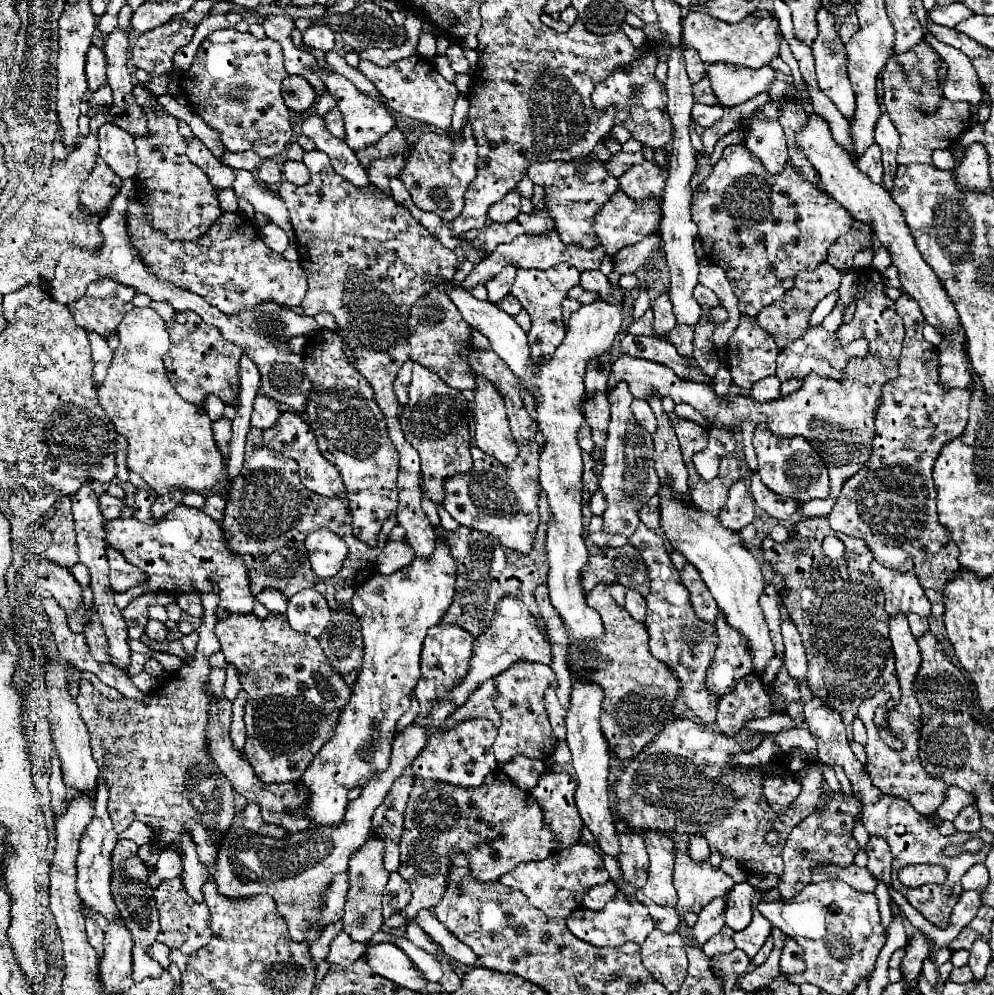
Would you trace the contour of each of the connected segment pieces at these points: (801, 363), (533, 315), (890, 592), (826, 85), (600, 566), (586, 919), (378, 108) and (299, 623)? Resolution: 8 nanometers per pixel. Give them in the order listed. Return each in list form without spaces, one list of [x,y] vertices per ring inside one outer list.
[[[818,325],[818,327],[810,327],[804,337],[796,339],[792,345],[788,345],[778,355],[776,377],[780,381],[788,381],[788,379],[806,379],[810,373],[818,373],[820,377],[830,377],[830,379],[840,381],[842,369],[846,369],[848,361],[852,357],[866,357],[866,355],[868,355],[868,341],[856,339],[856,341],[852,341],[848,345],[842,345],[838,341],[836,333],[828,333],[822,325]]]
[[[558,263],[550,267],[548,271],[536,271],[536,269],[518,269],[518,275],[514,279],[510,295],[520,301],[520,305],[528,311],[532,327],[528,331],[528,347],[530,347],[530,357],[538,365],[548,363],[556,348],[566,333],[564,321],[562,321],[562,301],[568,295],[568,289],[572,289],[580,281],[580,273],[568,265],[568,263]]]
[[[872,561],[872,573],[874,579],[880,583],[884,595],[886,595],[886,613],[916,613],[918,617],[928,619],[930,617],[930,601],[924,595],[922,585],[918,583],[912,573],[900,573],[896,569],[886,569],[878,561]]]
[[[824,7],[818,11],[818,27],[820,33],[816,37],[816,41],[812,43],[812,51],[814,51],[814,59],[816,59],[816,73],[818,73],[818,85],[820,91],[836,105],[836,109],[850,121],[852,113],[856,109],[856,99],[854,99],[854,91],[850,87],[848,81],[848,73],[846,73],[846,53],[844,53],[844,43],[840,41],[838,33],[836,33],[836,17],[830,15]]]
[[[588,541],[588,565],[582,569],[582,588],[585,594],[599,583],[622,583],[628,589],[636,589],[644,597],[650,593],[644,561],[640,553],[628,543],[620,549],[602,549]]]
[[[618,893],[600,911],[590,911],[590,909],[584,909],[584,907],[574,909],[566,917],[566,925],[572,931],[572,935],[576,935],[578,939],[582,939],[582,941],[586,941],[590,945],[596,945],[596,947],[620,947],[626,941],[632,941],[632,943],[640,945],[640,943],[644,943],[648,933],[654,929],[654,921],[652,921],[652,917],[648,913],[648,907],[644,907],[638,901],[628,903],[622,893]]]
[[[314,65],[312,71],[322,79],[322,83],[326,85],[328,93],[336,99],[336,105],[344,117],[344,129],[346,129],[346,145],[352,149],[352,151],[360,151],[376,141],[380,141],[380,137],[384,137],[384,133],[388,133],[394,125],[396,125],[396,119],[394,115],[376,99],[372,99],[370,95],[358,91],[346,77],[338,75],[338,73],[330,73],[330,71],[324,71],[322,67]]]
[[[304,589],[288,599],[286,615],[294,631],[302,631],[312,637],[320,637],[330,621],[330,609],[326,605],[326,599],[314,589]]]

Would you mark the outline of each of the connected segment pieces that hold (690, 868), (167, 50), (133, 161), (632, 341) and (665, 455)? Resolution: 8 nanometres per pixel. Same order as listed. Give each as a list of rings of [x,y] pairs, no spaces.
[[[666,833],[668,837],[672,837],[674,845],[676,845],[676,861],[674,861],[674,887],[678,893],[678,903],[676,903],[676,911],[680,915],[684,913],[700,913],[712,899],[726,895],[735,885],[735,881],[722,871],[722,869],[712,867],[708,861],[702,863],[694,863],[688,855],[688,837],[680,837],[680,833]]]
[[[196,1],[192,5],[192,9],[184,15],[178,15],[178,17],[172,17],[168,23],[160,25],[158,29],[150,29],[148,33],[144,35],[138,35],[134,41],[132,41],[132,47],[130,47],[130,53],[128,53],[128,59],[134,67],[138,69],[146,69],[148,75],[150,75],[150,81],[146,83],[146,89],[154,95],[164,95],[166,89],[168,89],[168,83],[170,83],[170,73],[172,73],[172,57],[174,53],[182,47],[182,45],[188,45],[198,23],[208,15],[210,7],[214,5],[214,1]]]
[[[104,123],[98,131],[98,143],[98,155],[116,175],[122,179],[132,179],[136,175],[138,157],[132,135],[112,123]]]
[[[626,335],[622,339],[622,353],[632,355],[632,357],[642,357],[642,359],[650,359],[656,363],[662,363],[666,367],[670,367],[678,377],[684,379],[692,379],[692,381],[702,381],[708,383],[710,379],[706,375],[700,373],[696,361],[692,361],[690,365],[684,361],[682,355],[678,355],[676,347],[650,335],[650,337],[636,337],[636,335]]]
[[[650,397],[648,403],[658,419],[658,429],[652,435],[656,473],[664,485],[668,485],[672,491],[680,493],[682,497],[688,497],[690,495],[688,471],[684,467],[682,455],[680,455],[680,445],[678,445],[676,433],[670,425],[668,413],[664,411],[660,397]]]

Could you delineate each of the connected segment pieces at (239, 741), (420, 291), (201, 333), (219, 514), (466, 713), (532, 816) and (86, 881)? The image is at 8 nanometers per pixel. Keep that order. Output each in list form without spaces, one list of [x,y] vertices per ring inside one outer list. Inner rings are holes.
[[[240,691],[232,703],[232,725],[230,725],[230,737],[232,743],[236,743],[236,749],[240,749],[240,753],[244,753],[244,743],[246,743],[246,735],[244,735],[244,703],[246,703],[246,693]]]
[[[310,151],[304,155],[304,165],[310,171],[310,181],[302,187],[296,187],[292,183],[280,183],[276,191],[284,199],[288,211],[290,211],[290,221],[294,227],[296,243],[298,243],[298,253],[300,253],[300,265],[306,271],[308,277],[308,291],[302,301],[302,309],[306,315],[318,315],[318,313],[330,313],[334,315],[338,329],[346,333],[350,349],[356,357],[356,365],[360,375],[372,385],[374,389],[374,399],[380,407],[380,411],[386,417],[388,423],[388,435],[400,455],[400,473],[398,473],[398,523],[406,529],[406,541],[410,547],[416,551],[418,557],[428,557],[432,555],[436,547],[436,533],[434,527],[430,525],[426,513],[420,507],[422,491],[418,485],[420,479],[420,459],[416,449],[404,439],[400,431],[400,419],[398,419],[398,401],[394,395],[394,379],[398,375],[398,369],[410,359],[408,357],[408,309],[424,297],[434,285],[426,279],[430,275],[434,277],[446,277],[452,279],[456,273],[456,255],[452,249],[446,249],[420,221],[412,217],[412,213],[396,203],[390,193],[380,193],[376,185],[368,183],[366,187],[354,187],[348,183],[342,175],[338,175],[326,153],[322,151]]]
[[[152,301],[150,307],[164,319],[170,333],[172,345],[164,355],[164,369],[176,393],[194,405],[202,405],[206,395],[218,395],[224,403],[234,403],[240,391],[238,361],[242,357],[242,349],[230,341],[224,341],[214,325],[204,323],[192,311],[174,311],[172,305],[156,301]]]
[[[214,493],[214,495],[206,497],[206,503],[204,503],[202,511],[206,515],[210,515],[214,521],[222,521],[224,519],[224,507],[226,507],[226,499],[222,495]]]
[[[488,679],[468,697],[468,701],[462,707],[458,707],[448,717],[448,725],[454,725],[456,721],[468,721],[468,717],[488,717],[488,721],[492,721],[492,725],[498,727],[500,715],[494,709],[494,697],[496,697],[496,687],[492,679]]]
[[[496,771],[484,779],[484,785],[462,789],[440,781],[414,777],[414,787],[404,811],[404,831],[400,839],[400,877],[412,887],[412,901],[406,917],[412,921],[420,909],[432,909],[440,903],[448,885],[452,857],[464,853],[470,861],[470,873],[478,881],[498,881],[522,861],[544,861],[552,849],[552,833],[544,825],[542,811],[528,791],[510,783]]]
[[[98,783],[94,817],[92,817],[92,823],[88,825],[86,835],[80,841],[80,855],[78,855],[76,865],[78,865],[78,895],[80,895],[80,899],[84,901],[84,905],[92,907],[100,915],[104,915],[108,923],[112,923],[116,919],[118,907],[110,895],[110,873],[112,873],[110,855],[112,855],[112,849],[118,839],[116,839],[116,831],[112,829],[112,821],[110,821],[106,803],[108,803],[108,789],[106,789],[106,785]]]

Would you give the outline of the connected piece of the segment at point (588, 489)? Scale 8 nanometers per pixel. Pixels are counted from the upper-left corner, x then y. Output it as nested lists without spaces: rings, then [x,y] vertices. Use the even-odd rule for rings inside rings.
[[[583,452],[582,453],[584,470],[583,470],[583,491],[582,495],[584,495],[584,541],[588,541],[588,521],[590,521],[590,517],[592,517],[592,511],[590,511],[590,507],[588,507],[588,501],[590,501],[590,497],[598,491],[598,473],[594,471],[594,463],[592,463],[592,457],[590,457],[590,453]]]

